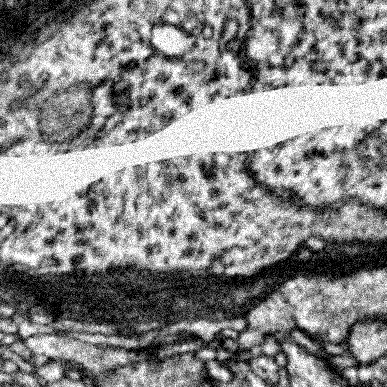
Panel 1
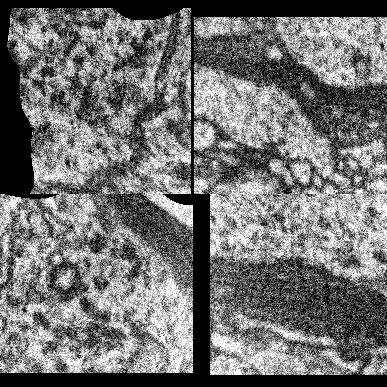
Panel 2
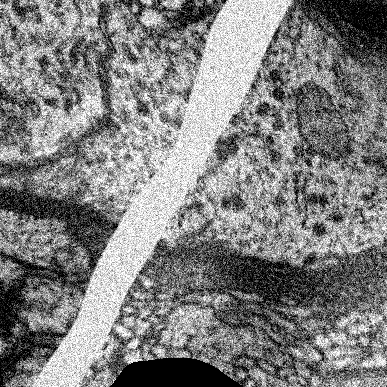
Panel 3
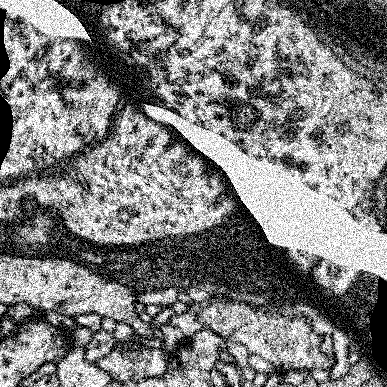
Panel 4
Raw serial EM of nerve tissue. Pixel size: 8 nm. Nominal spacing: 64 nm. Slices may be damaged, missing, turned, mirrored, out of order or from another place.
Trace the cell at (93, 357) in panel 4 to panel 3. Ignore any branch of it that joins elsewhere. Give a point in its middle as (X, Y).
(142, 328)

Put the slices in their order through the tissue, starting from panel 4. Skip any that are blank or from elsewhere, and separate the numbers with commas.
4, 2, 1, 3

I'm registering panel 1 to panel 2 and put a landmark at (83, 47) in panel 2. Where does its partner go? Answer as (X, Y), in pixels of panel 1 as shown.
(345, 25)

